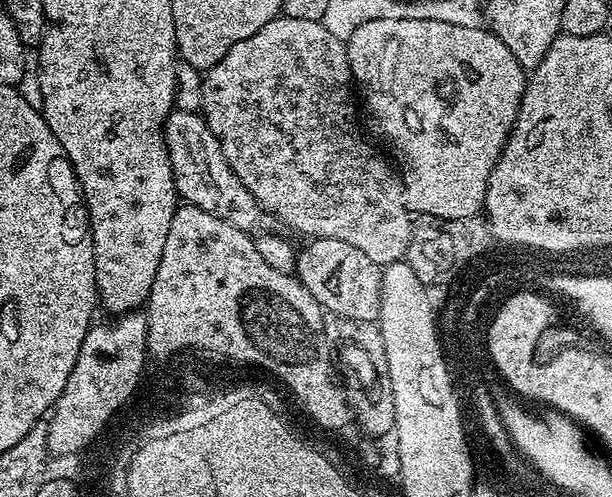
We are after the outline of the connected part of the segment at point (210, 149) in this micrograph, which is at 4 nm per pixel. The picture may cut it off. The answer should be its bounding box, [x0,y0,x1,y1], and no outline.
[164,109,276,236]

